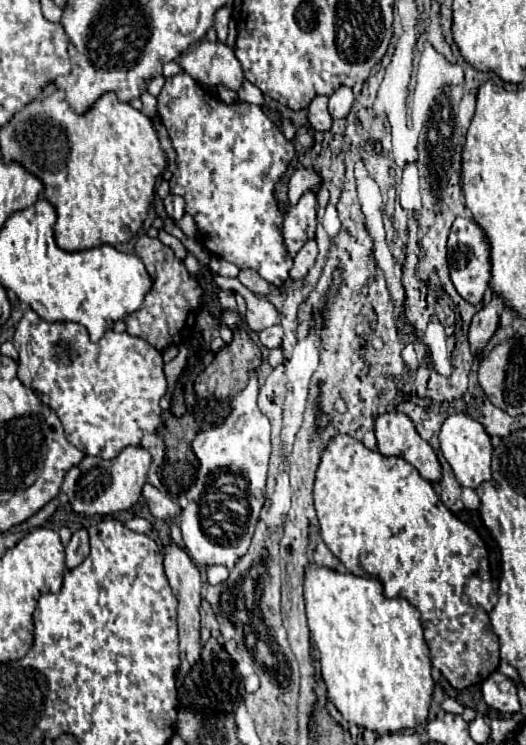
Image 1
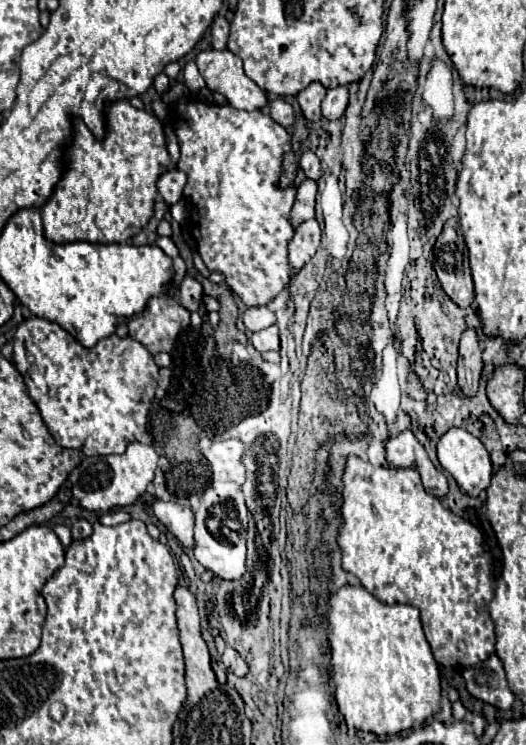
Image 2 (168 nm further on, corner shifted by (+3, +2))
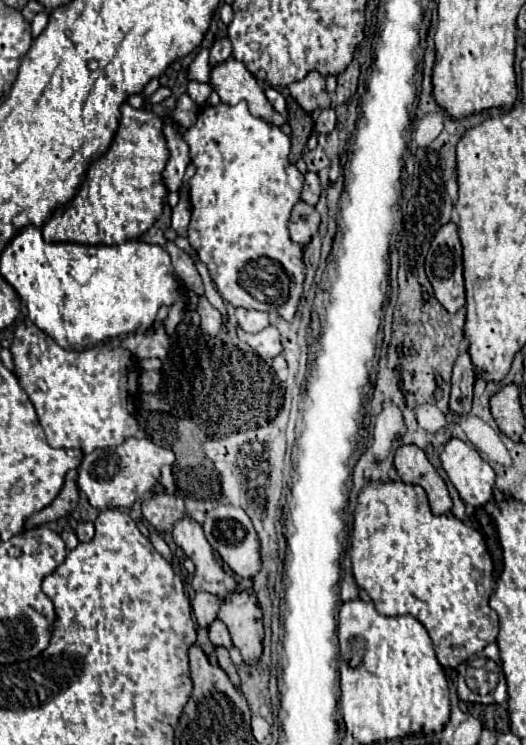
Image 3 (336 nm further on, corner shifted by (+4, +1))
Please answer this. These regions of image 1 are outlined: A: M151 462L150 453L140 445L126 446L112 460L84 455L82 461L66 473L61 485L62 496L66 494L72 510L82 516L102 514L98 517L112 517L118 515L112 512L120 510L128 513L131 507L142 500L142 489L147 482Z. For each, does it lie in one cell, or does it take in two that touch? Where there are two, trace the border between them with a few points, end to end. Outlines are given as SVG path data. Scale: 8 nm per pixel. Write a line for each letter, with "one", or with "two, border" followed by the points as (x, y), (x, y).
A: one

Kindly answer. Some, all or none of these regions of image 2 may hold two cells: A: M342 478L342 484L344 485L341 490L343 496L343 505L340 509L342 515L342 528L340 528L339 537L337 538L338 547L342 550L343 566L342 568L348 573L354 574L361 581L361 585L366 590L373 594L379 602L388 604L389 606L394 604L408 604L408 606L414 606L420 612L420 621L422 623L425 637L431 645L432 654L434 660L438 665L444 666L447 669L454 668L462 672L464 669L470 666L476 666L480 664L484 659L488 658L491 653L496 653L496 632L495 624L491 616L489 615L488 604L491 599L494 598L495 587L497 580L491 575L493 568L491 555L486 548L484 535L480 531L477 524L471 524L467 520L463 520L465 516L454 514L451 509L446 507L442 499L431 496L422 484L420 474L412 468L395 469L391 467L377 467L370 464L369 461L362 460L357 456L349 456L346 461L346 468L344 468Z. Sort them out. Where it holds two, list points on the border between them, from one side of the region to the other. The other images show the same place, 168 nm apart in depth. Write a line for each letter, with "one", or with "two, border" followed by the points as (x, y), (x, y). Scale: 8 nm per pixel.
A: one

